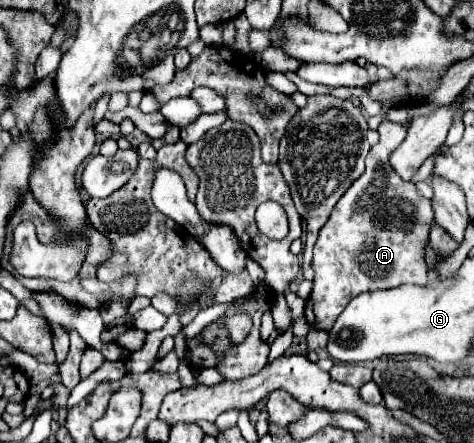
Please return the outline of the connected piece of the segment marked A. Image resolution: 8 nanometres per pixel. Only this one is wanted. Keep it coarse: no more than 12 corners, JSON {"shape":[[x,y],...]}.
{"shape":[[389,155],[365,173],[315,243],[305,319],[329,331],[359,293],[427,283],[431,201]]}

